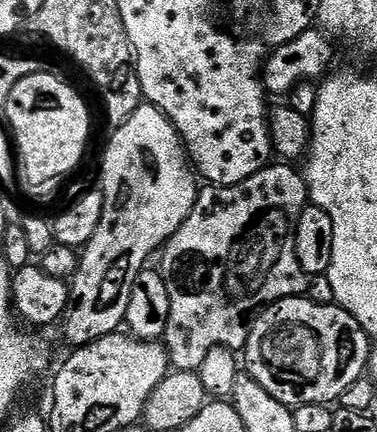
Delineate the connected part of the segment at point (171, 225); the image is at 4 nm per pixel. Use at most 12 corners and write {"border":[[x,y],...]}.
{"border":[[141,105],[104,151],[104,208],[70,280],[72,345],[114,335],[186,221],[197,176]]}

